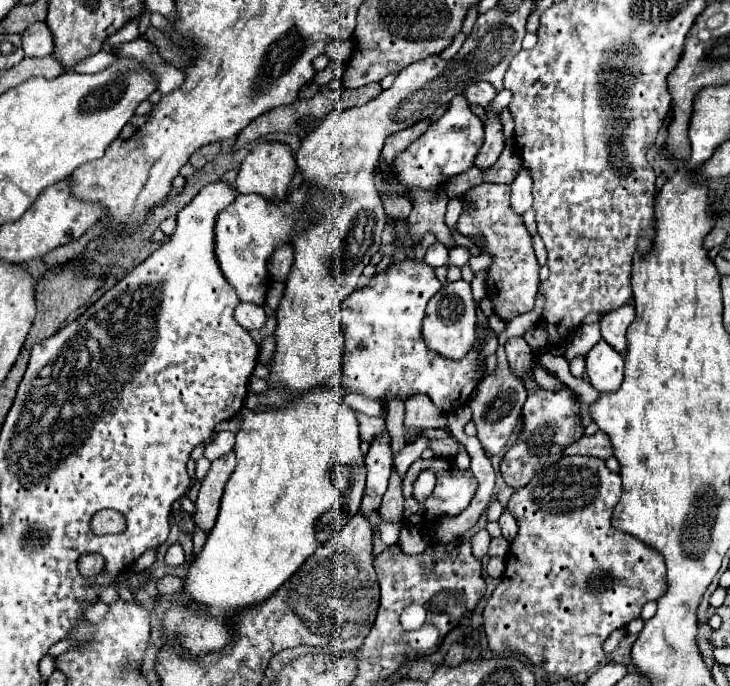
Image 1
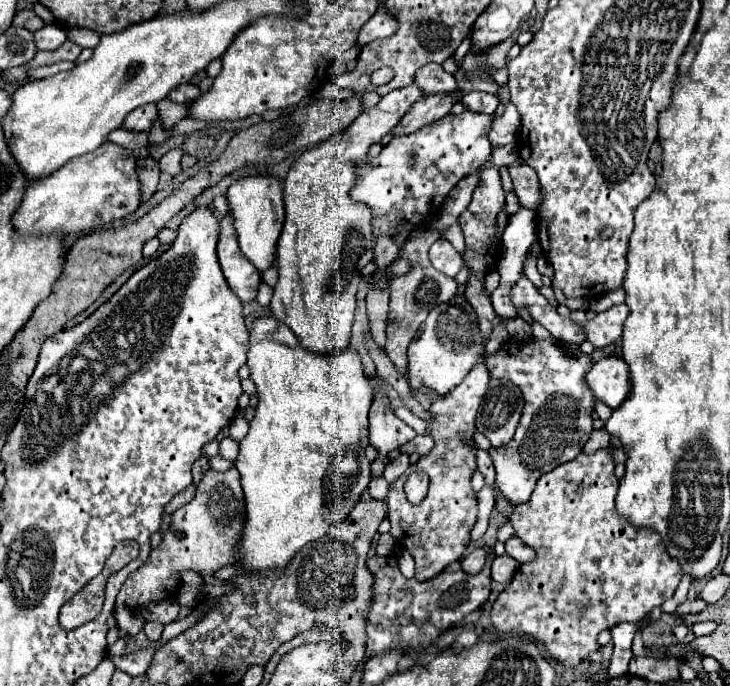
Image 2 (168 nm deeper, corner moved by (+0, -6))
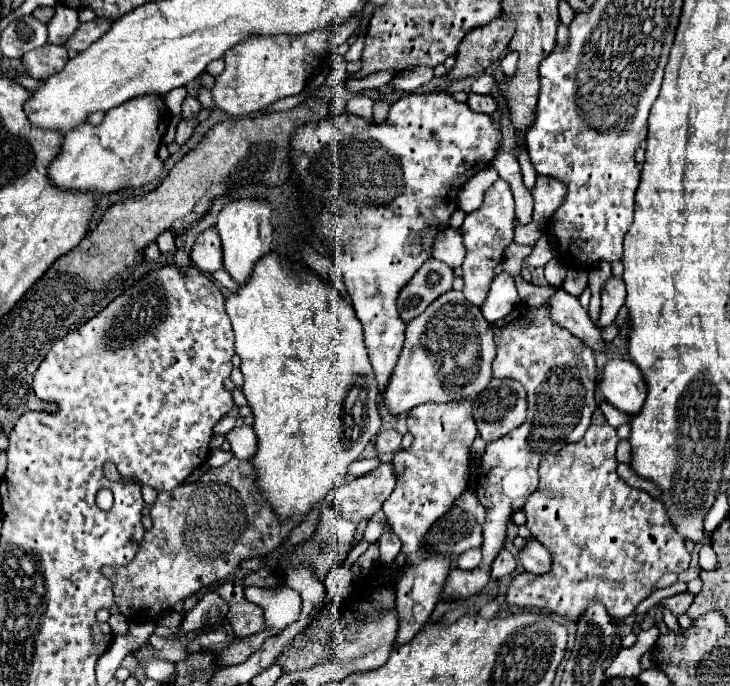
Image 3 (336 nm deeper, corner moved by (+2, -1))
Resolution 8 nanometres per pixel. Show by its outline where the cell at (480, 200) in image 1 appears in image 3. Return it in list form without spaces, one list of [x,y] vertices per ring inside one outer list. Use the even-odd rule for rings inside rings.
[[[563,288],[551,294],[549,316],[551,320],[555,320],[555,324],[565,328],[573,336],[581,338],[589,348],[593,350],[601,348],[601,342],[603,342],[601,332],[593,326],[587,310],[579,304],[579,300],[569,292],[565,292]]]

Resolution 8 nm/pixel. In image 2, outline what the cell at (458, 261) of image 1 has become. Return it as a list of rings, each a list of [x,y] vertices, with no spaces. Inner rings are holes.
[[[455,223],[455,225],[451,225],[449,229],[445,229],[445,239],[459,251],[459,253],[463,253],[465,251],[465,243],[463,243],[463,231],[461,231],[461,227],[459,227],[459,223]]]

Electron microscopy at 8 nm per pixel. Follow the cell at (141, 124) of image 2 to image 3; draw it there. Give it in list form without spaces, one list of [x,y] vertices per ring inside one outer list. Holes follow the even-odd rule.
[[[139,96],[137,100],[129,100],[127,104],[121,104],[119,108],[113,108],[105,114],[105,120],[99,126],[91,126],[89,122],[79,126],[77,130],[69,132],[63,138],[59,154],[51,160],[47,168],[47,176],[51,184],[59,190],[69,192],[91,192],[95,196],[105,196],[109,192],[117,190],[139,190],[147,184],[151,184],[155,178],[159,178],[163,170],[163,160],[157,156],[157,150],[161,146],[161,138],[171,122],[171,112],[163,104],[159,96]]]

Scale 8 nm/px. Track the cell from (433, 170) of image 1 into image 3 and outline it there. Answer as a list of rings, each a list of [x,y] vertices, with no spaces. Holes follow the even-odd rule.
[[[433,90],[427,94],[409,94],[397,100],[389,110],[387,122],[381,126],[371,126],[361,116],[343,112],[335,118],[301,126],[293,138],[295,152],[291,152],[291,162],[299,174],[297,184],[307,184],[307,188],[317,190],[313,192],[317,198],[325,194],[327,204],[331,204],[329,212],[323,212],[317,220],[317,232],[323,234],[323,238],[331,236],[345,248],[345,254],[337,256],[335,264],[343,272],[353,308],[363,324],[365,348],[381,396],[403,348],[405,322],[399,318],[395,308],[399,288],[403,288],[403,284],[407,284],[407,280],[411,280],[419,270],[423,260],[429,258],[433,236],[447,228],[451,214],[457,210],[457,194],[463,182],[479,168],[491,164],[501,144],[501,134],[495,130],[491,116],[471,112],[467,104],[455,102],[445,90]]]

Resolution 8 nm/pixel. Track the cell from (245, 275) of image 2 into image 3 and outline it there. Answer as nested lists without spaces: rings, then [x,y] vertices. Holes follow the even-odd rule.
[[[215,226],[207,228],[203,234],[197,236],[191,250],[191,260],[209,276],[217,270],[223,270],[223,246]]]

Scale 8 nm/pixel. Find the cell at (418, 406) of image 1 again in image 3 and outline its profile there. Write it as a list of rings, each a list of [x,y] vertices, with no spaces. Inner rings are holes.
[[[429,258],[397,296],[397,308],[401,320],[407,324],[415,316],[419,316],[435,298],[451,290],[453,278],[455,276],[449,266]]]

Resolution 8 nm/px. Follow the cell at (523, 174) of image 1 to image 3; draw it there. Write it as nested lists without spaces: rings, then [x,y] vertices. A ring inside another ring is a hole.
[[[501,272],[495,276],[489,296],[481,306],[481,312],[487,322],[497,322],[503,316],[507,316],[517,306],[517,288],[515,278],[509,272]]]

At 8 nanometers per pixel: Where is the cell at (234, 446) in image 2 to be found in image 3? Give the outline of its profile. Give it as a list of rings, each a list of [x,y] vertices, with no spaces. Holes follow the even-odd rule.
[[[237,426],[229,434],[225,434],[225,440],[231,444],[231,450],[237,458],[247,460],[251,454],[255,454],[257,448],[257,436],[251,426]]]

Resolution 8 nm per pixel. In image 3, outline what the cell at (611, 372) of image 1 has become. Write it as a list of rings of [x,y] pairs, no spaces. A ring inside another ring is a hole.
[[[625,358],[607,360],[601,374],[599,390],[611,406],[625,414],[639,412],[647,396],[643,374],[631,360]]]

